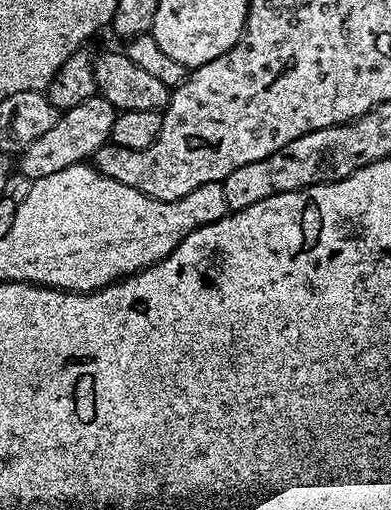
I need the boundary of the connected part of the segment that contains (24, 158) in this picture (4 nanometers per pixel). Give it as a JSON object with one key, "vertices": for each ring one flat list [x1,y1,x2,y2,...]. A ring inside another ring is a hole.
{"vertices":[[100,96,84,100,84,104,76,104,76,108,71,110,61,111,50,131,44,132,44,136,39,136,37,140,32,140,32,144,22,150,16,162,17,173,19,170,26,180,33,180,52,176,52,172,60,172,60,168,76,166,93,159,94,153,110,142,115,117,114,106]]}

